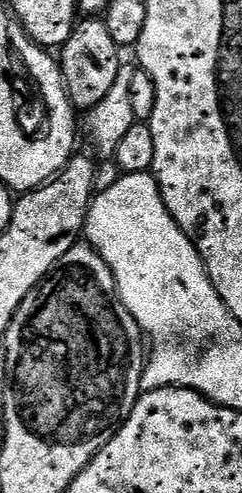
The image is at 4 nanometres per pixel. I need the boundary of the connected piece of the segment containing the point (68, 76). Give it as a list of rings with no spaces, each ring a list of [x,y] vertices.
[[[90,16],[79,21],[70,33],[70,39],[60,47],[60,63],[63,80],[66,82],[67,96],[75,111],[89,112],[100,104],[116,82],[120,65],[120,47],[112,40],[105,21]]]

